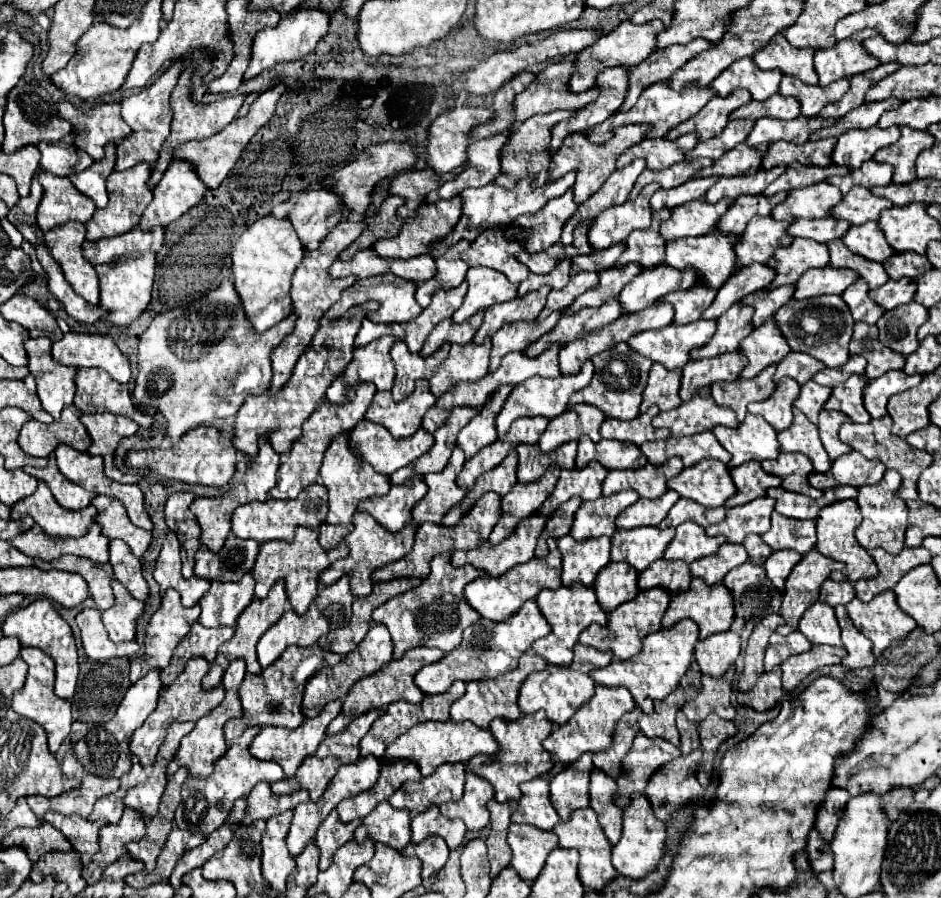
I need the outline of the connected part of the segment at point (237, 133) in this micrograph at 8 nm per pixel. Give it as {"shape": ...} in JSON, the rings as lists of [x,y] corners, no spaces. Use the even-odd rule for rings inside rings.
{"shape":[[[285,85],[271,87],[269,91],[265,91],[265,93],[259,95],[259,99],[251,105],[251,109],[249,109],[249,113],[245,117],[233,119],[225,129],[221,129],[219,133],[215,133],[211,137],[205,137],[201,141],[187,141],[187,143],[179,145],[179,149],[175,149],[175,153],[173,153],[173,157],[175,159],[187,159],[187,161],[191,161],[197,167],[197,173],[205,181],[205,185],[209,189],[215,189],[229,175],[229,171],[235,167],[235,163],[239,161],[239,157],[241,157],[243,149],[247,147],[247,143],[251,141],[251,137],[273,117],[275,105],[277,105],[277,101],[279,101],[279,97],[283,93],[285,93]]]}

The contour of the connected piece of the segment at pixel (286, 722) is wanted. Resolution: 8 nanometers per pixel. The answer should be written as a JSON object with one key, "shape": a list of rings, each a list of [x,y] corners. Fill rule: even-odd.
{"shape":[[[291,645],[289,649],[283,651],[279,661],[275,665],[269,665],[267,669],[261,671],[261,675],[245,675],[245,681],[241,683],[239,697],[243,703],[243,717],[231,719],[225,725],[225,739],[235,741],[241,737],[241,733],[249,727],[267,727],[267,725],[277,725],[277,727],[287,727],[287,729],[297,729],[305,717],[301,713],[301,701],[303,701],[303,691],[305,683],[309,681],[311,675],[315,675],[317,669],[337,665],[343,659],[343,655],[331,653],[327,649],[321,649],[319,645],[313,647],[295,647]]]}

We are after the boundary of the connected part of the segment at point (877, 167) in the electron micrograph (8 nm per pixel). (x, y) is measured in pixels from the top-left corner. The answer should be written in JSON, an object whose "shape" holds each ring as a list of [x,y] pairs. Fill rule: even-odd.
{"shape":[[[865,161],[863,167],[853,169],[845,177],[831,177],[827,179],[829,183],[837,185],[843,195],[853,187],[853,185],[863,185],[863,187],[875,187],[875,185],[889,185],[893,181],[893,167],[887,163],[877,163],[877,161]]]}

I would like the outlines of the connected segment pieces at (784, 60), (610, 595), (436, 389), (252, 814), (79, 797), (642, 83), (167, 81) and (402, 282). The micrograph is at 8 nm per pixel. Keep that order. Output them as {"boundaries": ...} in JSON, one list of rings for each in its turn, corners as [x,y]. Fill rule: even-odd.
{"boundaries":[[[[779,33],[767,47],[755,53],[753,61],[759,65],[759,69],[781,69],[785,75],[793,75],[809,85],[817,85],[813,55],[815,49],[799,49]]],[[[609,563],[607,567],[603,567],[593,585],[599,605],[605,611],[613,611],[621,603],[631,601],[639,593],[637,579],[637,569],[627,563]]],[[[489,337],[483,341],[483,345],[451,345],[449,357],[439,365],[437,373],[429,381],[433,395],[441,397],[451,385],[457,385],[461,381],[481,379],[489,371],[489,349]]],[[[259,783],[255,785],[255,789],[247,795],[247,809],[245,809],[245,817],[243,823],[253,823],[257,819],[269,819],[273,815],[279,815],[287,809],[295,809],[295,805],[299,801],[303,801],[305,791],[299,791],[295,795],[275,795],[271,793],[271,785],[269,783]]],[[[89,775],[83,779],[83,785],[61,793],[57,797],[39,797],[39,795],[29,795],[27,803],[31,807],[31,811],[43,821],[47,811],[57,811],[63,815],[79,815],[79,817],[89,817],[93,811],[93,805],[99,797],[111,795],[119,789],[119,781],[115,781],[115,777],[111,779],[103,779],[103,777],[95,777]]],[[[693,39],[687,45],[671,45],[667,49],[657,49],[641,65],[631,67],[631,89],[629,89],[627,101],[623,103],[621,111],[631,109],[637,103],[639,95],[647,87],[651,87],[653,83],[669,79],[689,59],[693,59],[695,55],[699,55],[701,51],[711,49],[711,47],[713,47],[713,43],[709,43],[707,39]]],[[[175,61],[151,87],[143,89],[143,91],[137,93],[137,95],[127,97],[127,99],[121,103],[121,107],[123,107],[121,115],[123,115],[125,123],[133,129],[133,133],[131,133],[129,137],[125,137],[125,139],[117,145],[117,165],[115,165],[117,171],[119,171],[119,169],[125,171],[125,169],[129,169],[129,167],[133,167],[133,165],[137,165],[137,163],[151,163],[151,165],[153,165],[153,163],[157,161],[159,149],[163,147],[165,139],[167,139],[169,133],[171,133],[171,127],[169,127],[169,125],[171,125],[171,119],[173,119],[173,113],[171,113],[169,97],[171,97],[171,91],[175,89],[177,79],[179,79],[179,75],[183,73],[183,69],[185,69],[183,61]]],[[[385,273],[385,275],[377,275],[377,277],[369,277],[369,279],[359,279],[355,285],[351,285],[349,289],[343,291],[339,303],[335,303],[327,313],[325,317],[327,319],[337,319],[341,317],[347,309],[355,307],[355,305],[361,305],[365,301],[379,301],[381,307],[377,313],[369,313],[369,319],[375,321],[375,323],[403,323],[403,321],[409,321],[413,317],[417,317],[423,307],[415,301],[415,289],[417,289],[417,283],[415,281],[407,281],[407,279],[401,279],[393,273]]]]}

